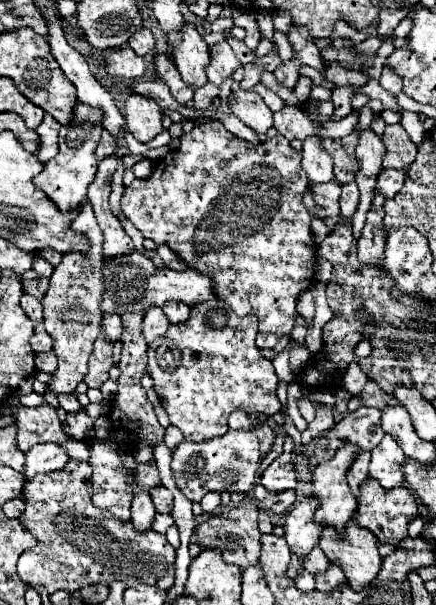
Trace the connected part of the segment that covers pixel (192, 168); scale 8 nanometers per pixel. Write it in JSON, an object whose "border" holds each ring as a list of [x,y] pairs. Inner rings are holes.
{"border":[[[208,121],[200,127],[194,127],[190,133],[182,135],[180,147],[176,151],[170,151],[164,159],[156,161],[154,171],[148,179],[136,179],[122,195],[122,211],[124,215],[136,225],[136,229],[142,231],[144,237],[152,239],[156,245],[164,243],[168,245],[174,253],[180,255],[182,261],[186,261],[186,265],[190,269],[196,269],[198,273],[204,273],[206,277],[212,277],[212,289],[216,289],[216,297],[222,299],[224,303],[228,303],[238,315],[258,315],[260,321],[260,333],[256,337],[256,347],[258,349],[272,349],[284,335],[290,335],[298,313],[296,313],[296,301],[298,295],[306,289],[312,287],[314,283],[314,271],[316,271],[316,243],[312,239],[310,233],[310,213],[304,209],[302,205],[302,195],[308,189],[308,177],[304,173],[304,169],[300,167],[300,151],[292,149],[290,141],[284,139],[282,135],[276,135],[264,143],[260,143],[258,147],[250,145],[248,141],[232,135],[220,121]]]}

